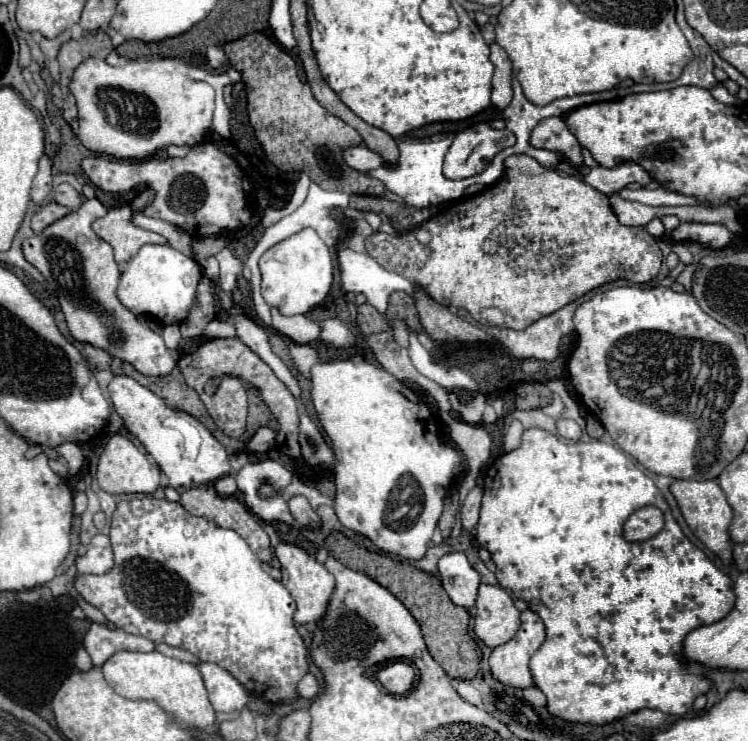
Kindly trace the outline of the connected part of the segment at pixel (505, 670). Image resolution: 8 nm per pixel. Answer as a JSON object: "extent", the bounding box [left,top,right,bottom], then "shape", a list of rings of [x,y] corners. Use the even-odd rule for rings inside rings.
{"extent":[490,610,546,688],"shape":[[[524,610],[520,620],[522,624],[516,636],[510,642],[492,650],[490,670],[492,676],[504,684],[516,688],[528,688],[534,684],[528,670],[528,660],[546,640],[546,632],[544,632],[544,622],[532,610]]]}

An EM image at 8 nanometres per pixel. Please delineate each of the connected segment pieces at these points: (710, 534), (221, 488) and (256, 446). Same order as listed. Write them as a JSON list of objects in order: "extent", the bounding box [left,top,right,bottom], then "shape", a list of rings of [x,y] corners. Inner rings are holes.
[{"extent":[670,480,732,564],"shape":[[[674,480],[670,484],[670,492],[674,494],[678,508],[686,520],[686,524],[690,526],[690,530],[694,532],[694,536],[708,548],[712,550],[724,564],[732,562],[732,542],[728,536],[728,526],[732,520],[732,508],[726,502],[726,496],[722,492],[722,488],[712,482],[712,480]]]},{"extent":[215,477,237,496],"shape":[[[225,477],[225,479],[219,479],[215,484],[215,490],[219,495],[229,496],[232,492],[237,490],[237,483],[232,477]]]},{"extent":[246,428,275,452],"shape":[[[260,428],[260,430],[252,436],[252,440],[248,442],[246,450],[248,450],[248,452],[268,452],[275,446],[275,437],[275,432],[272,432],[270,428]]]}]

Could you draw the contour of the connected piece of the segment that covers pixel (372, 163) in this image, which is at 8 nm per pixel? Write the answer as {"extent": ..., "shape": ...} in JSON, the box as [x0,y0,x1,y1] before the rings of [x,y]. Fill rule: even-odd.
{"extent":[344,144,382,172],"shape":[[[364,144],[346,148],[346,150],[344,150],[344,162],[346,162],[350,168],[358,170],[358,172],[370,172],[370,170],[382,166],[382,158],[380,158],[376,152],[368,150]]]}

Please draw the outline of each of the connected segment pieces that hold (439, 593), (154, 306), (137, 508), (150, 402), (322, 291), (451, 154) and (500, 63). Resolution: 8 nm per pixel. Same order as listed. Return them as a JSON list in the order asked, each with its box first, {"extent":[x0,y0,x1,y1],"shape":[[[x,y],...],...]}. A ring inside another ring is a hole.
[{"extent":[324,532,482,678],"shape":[[[330,532],[328,538],[324,540],[326,548],[332,552],[336,560],[346,564],[352,570],[368,574],[372,580],[380,582],[384,588],[388,588],[408,610],[410,614],[418,620],[422,626],[422,634],[428,646],[428,652],[432,658],[444,668],[444,672],[450,678],[474,678],[482,660],[478,644],[468,636],[468,624],[470,624],[470,614],[466,608],[456,606],[448,594],[444,592],[440,578],[434,574],[426,574],[424,570],[418,570],[406,562],[400,562],[398,558],[384,556],[384,554],[372,554],[366,548],[354,544],[348,536],[342,532]]]},{"extent":[118,244,202,324],"shape":[[[146,244],[122,272],[118,284],[118,298],[134,314],[152,314],[164,324],[180,322],[186,318],[188,308],[194,302],[200,274],[202,272],[196,260],[170,248],[168,244],[166,246]]]},{"extent":[76,496,308,702],"shape":[[[144,496],[144,498],[134,498],[134,500],[126,500],[120,502],[112,514],[112,524],[110,524],[110,544],[112,544],[112,552],[114,552],[114,568],[108,570],[106,574],[100,576],[76,576],[76,590],[82,594],[82,598],[86,602],[90,602],[92,606],[96,606],[106,620],[110,620],[116,628],[136,634],[136,636],[144,636],[152,642],[164,642],[170,646],[178,646],[184,648],[188,652],[192,652],[194,656],[198,656],[202,662],[214,662],[220,664],[222,668],[226,668],[236,680],[242,682],[242,686],[246,686],[248,692],[252,692],[254,696],[262,696],[268,702],[290,702],[294,700],[296,694],[296,682],[308,674],[308,650],[296,630],[296,624],[292,620],[292,614],[296,610],[296,604],[292,600],[292,596],[288,594],[288,590],[274,580],[266,568],[262,568],[262,562],[258,560],[258,556],[250,550],[250,546],[246,544],[246,540],[242,536],[238,536],[234,530],[228,528],[220,528],[216,526],[212,520],[194,516],[190,512],[186,512],[178,502],[168,502],[168,500],[158,500],[154,496]]]},{"extent":[108,374,230,488],"shape":[[[116,374],[112,378],[112,382],[108,384],[108,390],[110,390],[110,398],[112,398],[112,404],[114,404],[116,412],[124,420],[124,426],[128,428],[130,434],[134,434],[142,442],[146,452],[156,460],[160,470],[168,476],[170,486],[188,488],[190,484],[208,484],[208,482],[214,482],[220,476],[230,472],[230,462],[228,462],[228,454],[226,454],[224,446],[196,418],[192,418],[186,412],[170,408],[160,396],[156,396],[152,390],[148,390],[142,384],[138,384],[134,378],[130,378],[126,374]],[[170,416],[186,418],[200,432],[202,442],[200,442],[200,448],[198,448],[196,456],[186,456],[182,452],[180,432],[174,430],[174,428],[166,428],[164,426],[164,420],[170,418]]]},{"extent":[260,230,334,316],"shape":[[[300,230],[298,234],[278,242],[260,258],[262,272],[262,296],[270,306],[276,306],[284,316],[306,314],[310,308],[318,306],[334,280],[334,264],[330,248],[312,230]]]},{"extent":[444,122,514,180],"shape":[[[486,122],[466,128],[454,138],[446,154],[444,176],[458,180],[480,174],[500,150],[514,146],[514,142],[510,130],[496,130]]]},{"extent":[490,44,512,111],"shape":[[[490,44],[490,60],[494,64],[494,80],[492,80],[492,104],[503,111],[512,100],[512,64],[506,52],[498,44]]]}]

